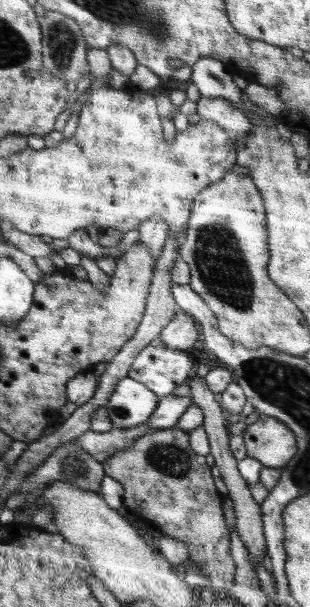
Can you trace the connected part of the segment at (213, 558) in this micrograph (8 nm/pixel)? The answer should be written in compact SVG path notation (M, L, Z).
M172 427L164 430L148 432L144 436L138 438L138 440L135 440L132 446L127 446L127 448L123 448L122 450L114 453L110 458L107 458L104 462L102 462L102 465L105 470L105 474L120 482L122 487L124 487L123 504L132 512L136 513L145 524L153 524L157 529L161 530L164 535L168 535L169 537L183 542L186 545L186 548L188 548L188 552L190 554L189 559L202 564L202 567L197 568L197 570L198 572L203 573L208 580L210 580L211 587L226 589L230 588L234 584L235 562L231 555L230 532L226 526L224 513L222 512L223 496L221 496L216 490L214 479L212 478L210 471L211 466L206 463L205 456L198 455L191 449L189 433L187 431Z

